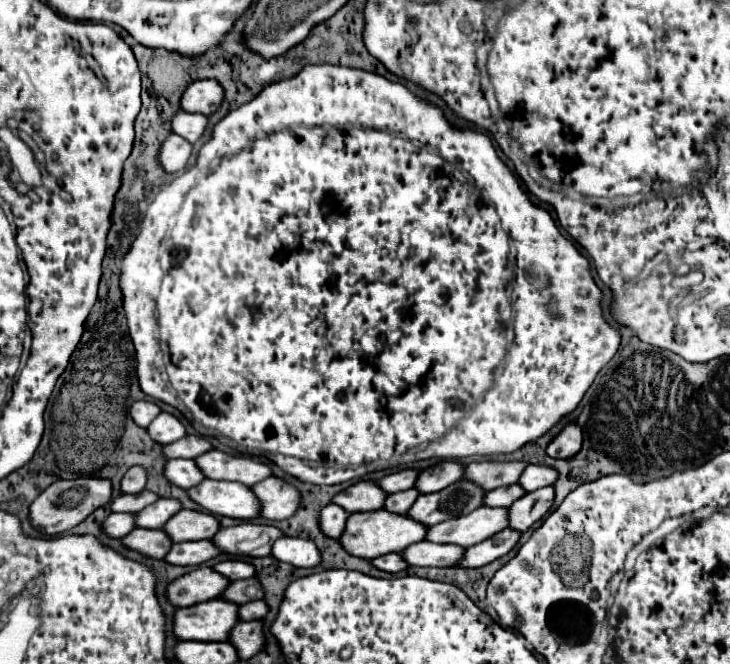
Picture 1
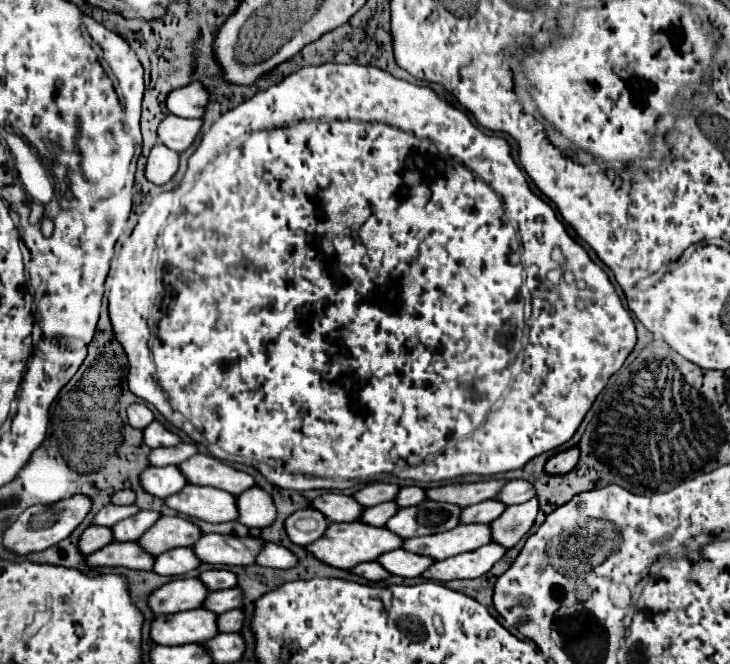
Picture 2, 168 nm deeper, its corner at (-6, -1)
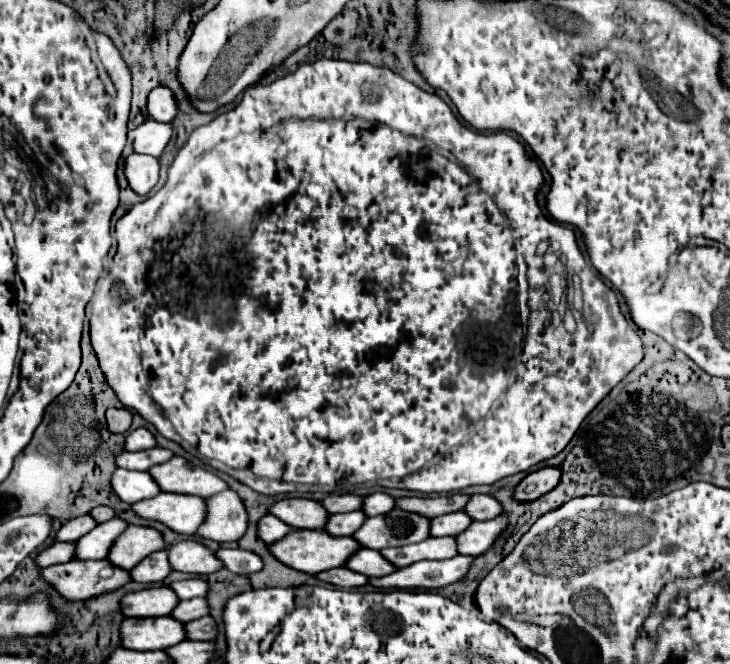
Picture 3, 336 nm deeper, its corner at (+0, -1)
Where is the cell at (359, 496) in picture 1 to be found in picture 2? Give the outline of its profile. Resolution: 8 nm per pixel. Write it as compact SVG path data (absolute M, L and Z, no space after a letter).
M323 494L315 498L311 506L323 512L331 522L353 522L365 512L365 506L361 506L353 496L343 494Z

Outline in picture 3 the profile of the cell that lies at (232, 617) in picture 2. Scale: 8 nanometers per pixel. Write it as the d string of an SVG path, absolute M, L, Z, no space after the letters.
M203 616L201 620L187 622L183 628L185 628L185 638L187 640L203 640L203 642L209 642L209 640L213 640L217 636L215 620L211 616Z

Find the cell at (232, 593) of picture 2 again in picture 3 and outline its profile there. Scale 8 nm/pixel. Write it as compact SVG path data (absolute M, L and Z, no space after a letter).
M195 598L195 600L185 600L185 602L179 602L171 616L175 616L177 622L181 624L187 624L191 620L197 620L201 616L207 616L207 602L203 598Z

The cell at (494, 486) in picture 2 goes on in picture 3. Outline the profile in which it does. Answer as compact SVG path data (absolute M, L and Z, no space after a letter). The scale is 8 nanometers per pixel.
M451 494L451 496L437 496L437 498L399 498L395 500L395 506L405 510L405 512L417 512L425 518L437 518L443 514L451 514L451 512L459 512L463 510L463 504L467 504L469 496L465 494Z

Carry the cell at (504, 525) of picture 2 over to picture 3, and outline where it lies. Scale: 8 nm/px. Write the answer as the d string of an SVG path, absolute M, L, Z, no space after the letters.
M497 516L495 520L487 520L483 524L471 522L469 528L463 530L461 534L457 534L457 538L455 538L459 554L465 554L465 556L483 554L487 548L491 548L491 544L495 542L495 536L499 536L499 532L503 532L503 528L507 528L505 516Z

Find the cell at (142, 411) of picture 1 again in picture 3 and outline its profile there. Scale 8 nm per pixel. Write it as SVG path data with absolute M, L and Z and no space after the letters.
M107 408L105 418L107 418L107 430L113 434L123 434L131 426L131 412L125 408L121 408L121 410Z

